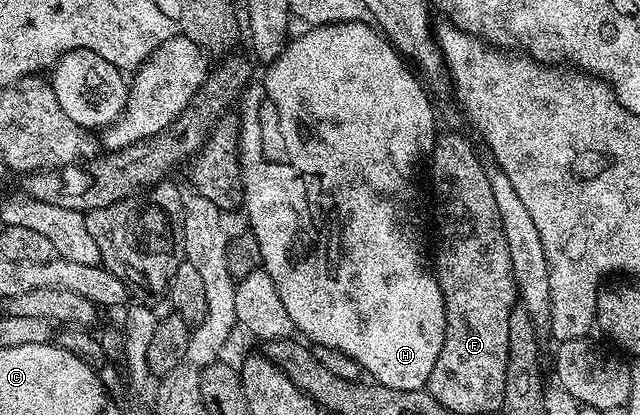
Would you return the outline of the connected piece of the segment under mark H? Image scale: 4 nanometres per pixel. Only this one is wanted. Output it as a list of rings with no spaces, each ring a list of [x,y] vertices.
[[[368,21],[330,22],[328,26],[314,26],[306,31],[297,39],[294,37],[286,41],[282,54],[264,67],[265,99],[257,110],[257,118],[240,123],[241,175],[245,189],[243,214],[249,217],[248,229],[259,240],[263,269],[267,276],[271,276],[271,280],[275,280],[275,288],[279,288],[279,296],[287,307],[287,316],[291,316],[293,329],[298,335],[306,334],[301,336],[310,343],[318,342],[329,350],[346,354],[369,373],[366,375],[372,381],[387,388],[423,390],[428,387],[435,360],[439,360],[439,348],[443,348],[445,301],[436,273],[430,263],[429,266],[425,263],[425,254],[417,239],[417,226],[413,223],[413,201],[417,198],[417,190],[413,187],[413,169],[421,157],[424,159],[433,153],[433,144],[439,137],[437,118],[433,115],[428,92],[421,87],[422,79],[410,69],[393,43],[383,40],[382,35]]]

